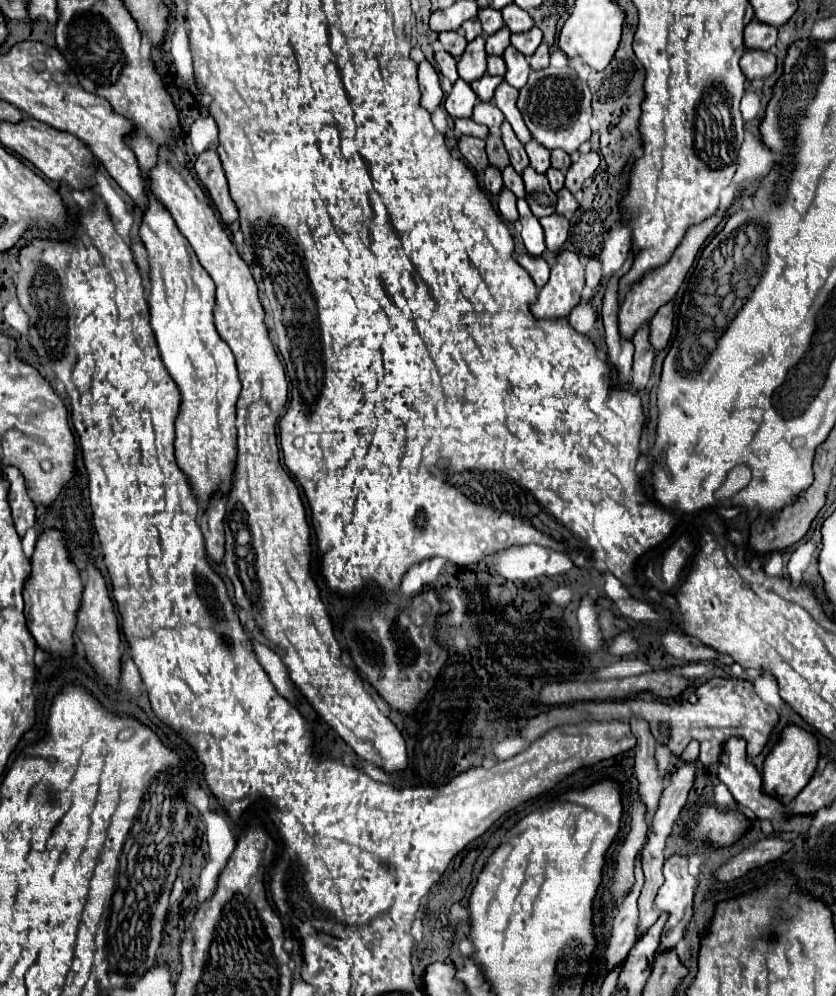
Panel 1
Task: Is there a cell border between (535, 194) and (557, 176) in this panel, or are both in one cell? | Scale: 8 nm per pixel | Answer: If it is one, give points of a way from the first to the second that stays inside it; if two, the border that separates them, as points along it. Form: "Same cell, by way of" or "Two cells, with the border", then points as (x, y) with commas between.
Two cells, with the border (546, 174), (552, 191), (556, 193)

